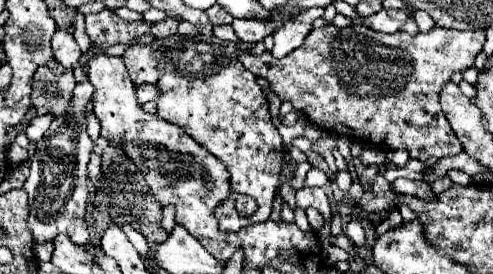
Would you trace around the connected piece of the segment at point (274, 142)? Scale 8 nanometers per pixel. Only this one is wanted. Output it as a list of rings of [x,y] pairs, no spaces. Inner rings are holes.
[[[231,60],[231,64],[209,78],[167,73],[157,82],[157,88],[157,116],[183,128],[185,134],[219,158],[231,176],[229,198],[215,208],[219,228],[225,232],[239,232],[251,222],[267,222],[281,186],[283,140],[271,122],[269,104],[255,74],[247,72],[239,60]],[[241,194],[257,202],[253,216],[243,218],[235,210],[237,196]]]

